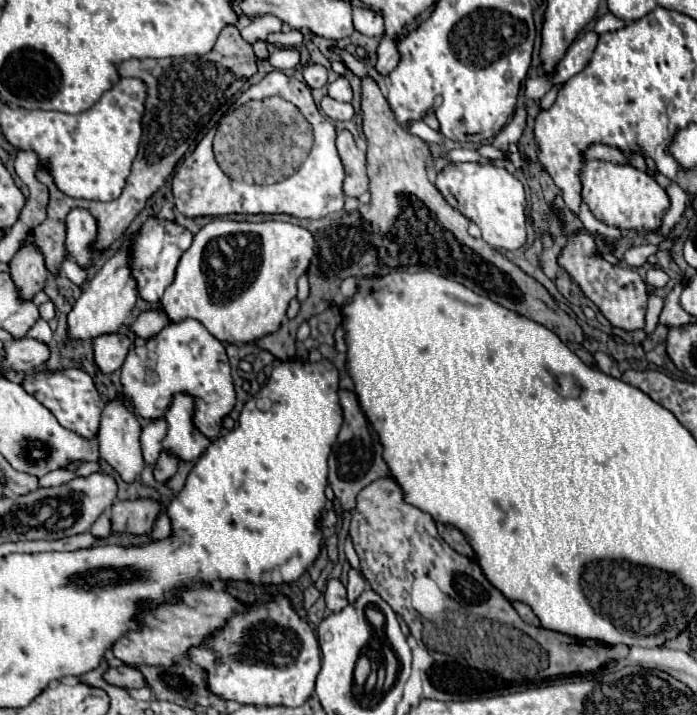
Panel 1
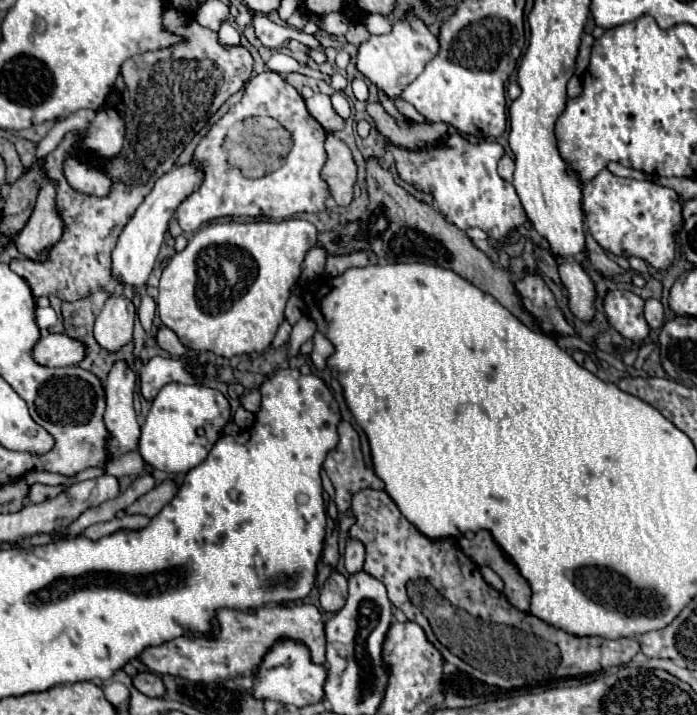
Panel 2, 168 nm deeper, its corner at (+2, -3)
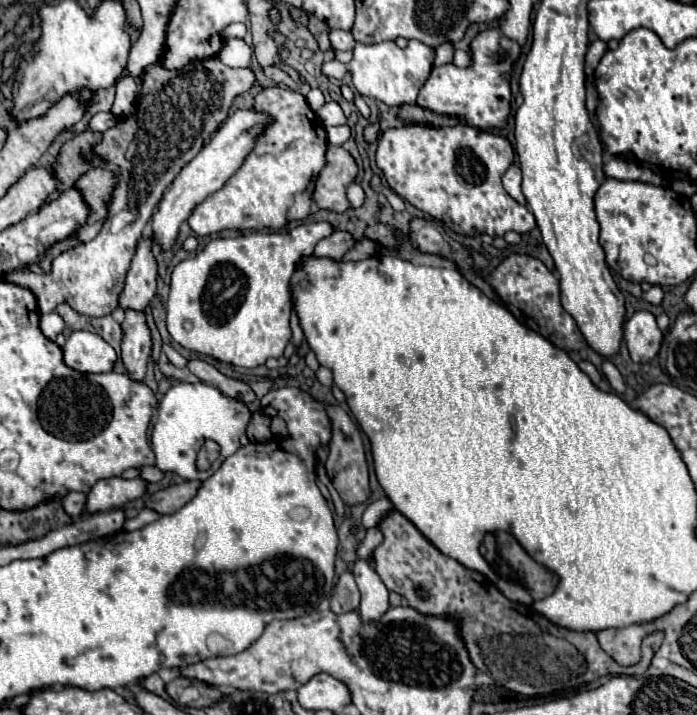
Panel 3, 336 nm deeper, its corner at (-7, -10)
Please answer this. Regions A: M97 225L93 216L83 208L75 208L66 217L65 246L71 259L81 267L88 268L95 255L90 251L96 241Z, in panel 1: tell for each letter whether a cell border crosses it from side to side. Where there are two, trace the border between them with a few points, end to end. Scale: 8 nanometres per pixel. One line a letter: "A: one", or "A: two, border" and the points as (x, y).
A: one

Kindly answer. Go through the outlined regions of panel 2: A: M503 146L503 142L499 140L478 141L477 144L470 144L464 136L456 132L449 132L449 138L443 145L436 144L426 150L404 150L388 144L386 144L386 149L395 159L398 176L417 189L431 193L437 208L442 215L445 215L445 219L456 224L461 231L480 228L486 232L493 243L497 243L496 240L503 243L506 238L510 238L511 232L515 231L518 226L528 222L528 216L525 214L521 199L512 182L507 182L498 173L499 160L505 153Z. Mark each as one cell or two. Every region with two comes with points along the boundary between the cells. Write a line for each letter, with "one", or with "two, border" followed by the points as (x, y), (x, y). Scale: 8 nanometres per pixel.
A: one

